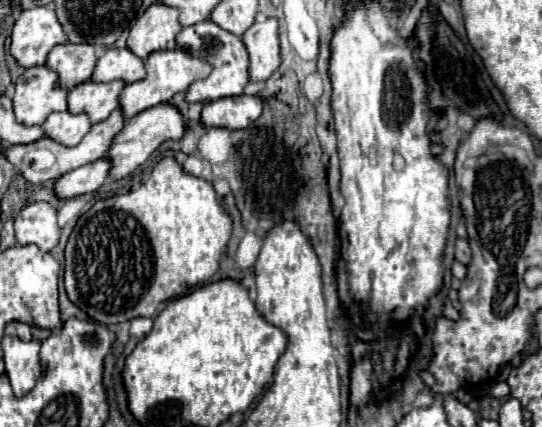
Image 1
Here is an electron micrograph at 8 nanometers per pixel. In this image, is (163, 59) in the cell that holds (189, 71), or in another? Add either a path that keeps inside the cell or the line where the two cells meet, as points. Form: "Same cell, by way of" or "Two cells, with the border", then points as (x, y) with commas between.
Same cell, by way of (168, 81)

